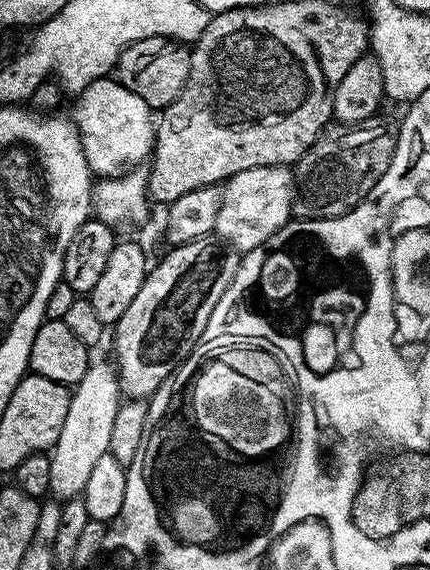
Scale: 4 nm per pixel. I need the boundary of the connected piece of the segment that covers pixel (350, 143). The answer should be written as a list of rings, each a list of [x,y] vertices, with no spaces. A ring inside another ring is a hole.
[[[378,120],[369,124],[347,126],[330,124],[319,134],[318,139],[304,152],[304,156],[296,163],[296,193],[294,195],[293,213],[303,218],[339,218],[353,210],[355,206],[365,202],[372,188],[388,172],[388,164],[392,164],[394,149],[398,143],[395,127],[381,126]]]

